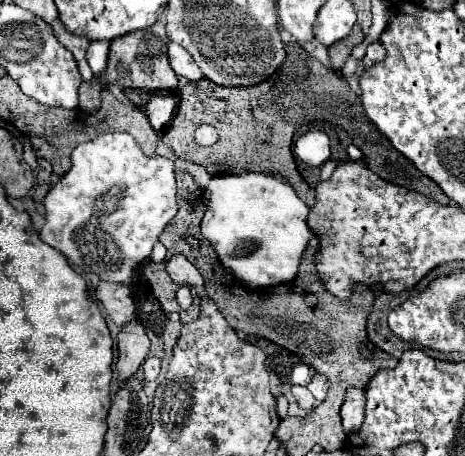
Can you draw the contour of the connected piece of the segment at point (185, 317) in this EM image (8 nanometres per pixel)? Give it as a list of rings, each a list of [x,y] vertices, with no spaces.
[[[197,296],[197,300],[193,300],[193,306],[191,306],[185,314],[181,314],[181,322],[183,322],[183,324],[195,322],[195,320],[199,318],[199,310],[201,310],[201,298]]]

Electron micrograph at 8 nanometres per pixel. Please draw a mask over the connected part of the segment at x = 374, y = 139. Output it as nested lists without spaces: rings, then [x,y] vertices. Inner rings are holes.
[[[289,40],[285,48],[285,62],[275,74],[271,74],[267,82],[261,82],[257,86],[225,88],[209,82],[207,78],[201,78],[199,82],[179,78],[179,110],[165,130],[163,142],[177,156],[195,160],[203,166],[215,166],[219,174],[261,172],[281,178],[297,190],[299,198],[305,198],[305,204],[313,206],[315,190],[301,178],[295,166],[295,156],[291,154],[293,132],[305,122],[305,118],[329,120],[331,124],[337,124],[347,132],[355,132],[353,144],[363,152],[369,168],[383,180],[421,192],[439,204],[449,204],[449,198],[443,194],[443,190],[431,178],[421,174],[405,156],[401,156],[389,144],[389,140],[379,134],[373,122],[367,120],[359,96],[351,92],[343,76],[327,70],[327,66],[309,56],[293,40]],[[201,124],[211,124],[221,132],[215,146],[203,148],[195,144],[193,134]]]

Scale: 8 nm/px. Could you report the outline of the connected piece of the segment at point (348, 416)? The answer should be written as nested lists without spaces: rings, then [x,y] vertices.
[[[349,388],[345,394],[345,402],[341,406],[341,422],[345,434],[359,430],[363,420],[365,420],[365,390]]]

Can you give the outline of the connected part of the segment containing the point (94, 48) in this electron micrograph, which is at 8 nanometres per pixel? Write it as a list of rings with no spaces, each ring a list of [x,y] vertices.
[[[91,42],[89,48],[87,48],[87,62],[97,76],[107,66],[107,52],[109,52],[107,42]]]

